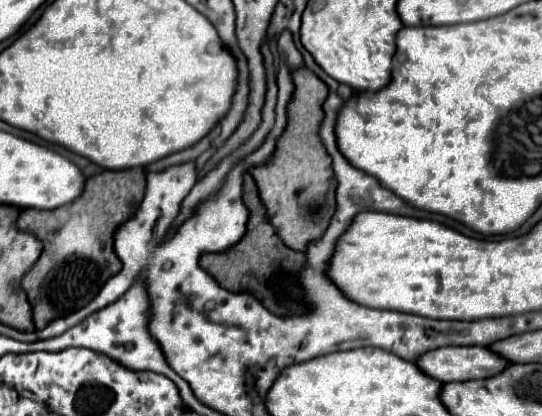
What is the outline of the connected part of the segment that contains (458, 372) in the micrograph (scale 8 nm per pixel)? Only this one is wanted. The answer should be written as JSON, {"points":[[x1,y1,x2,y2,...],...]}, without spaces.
{"points":[[441,347,417,359,417,367,441,383,487,379,509,365,489,347]]}

